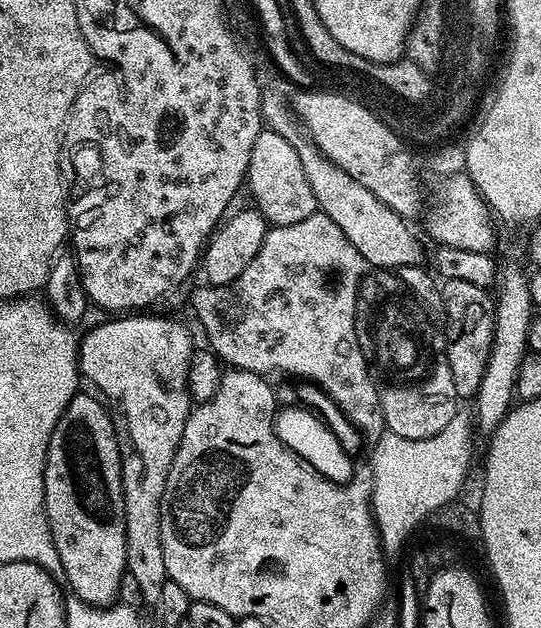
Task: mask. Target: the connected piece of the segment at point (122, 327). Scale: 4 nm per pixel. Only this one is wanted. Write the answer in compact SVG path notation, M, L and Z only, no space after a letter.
M152 313L108 317L105 318L108 319L105 323L90 328L80 339L78 362L81 376L97 387L95 390L102 396L116 430L126 517L126 571L134 577L134 581L138 581L141 600L145 604L155 605L158 593L162 593L162 585L170 582L166 573L166 557L162 553L160 502L164 496L174 453L182 441L182 429L186 429L188 415L194 406L194 400L188 394L188 370L192 364L194 344L191 333L178 320L148 314Z

